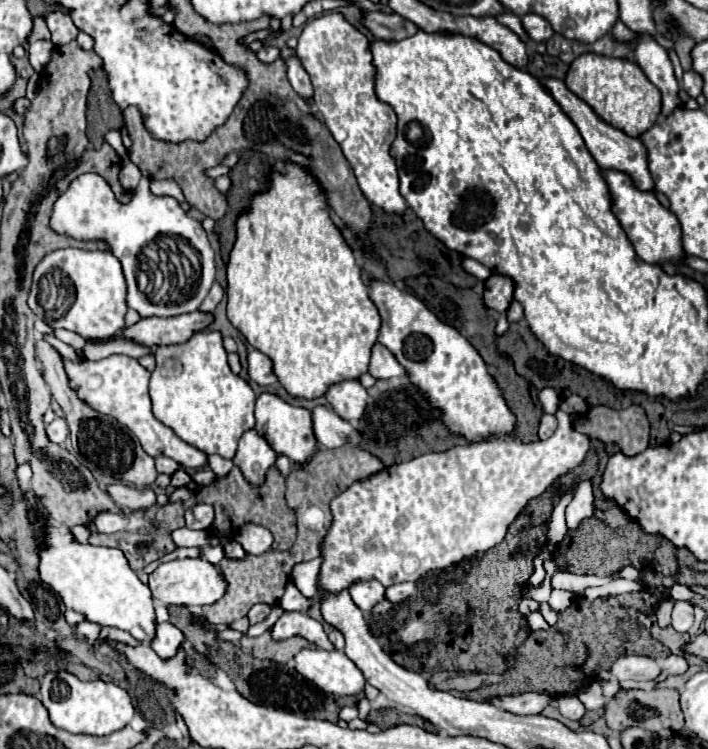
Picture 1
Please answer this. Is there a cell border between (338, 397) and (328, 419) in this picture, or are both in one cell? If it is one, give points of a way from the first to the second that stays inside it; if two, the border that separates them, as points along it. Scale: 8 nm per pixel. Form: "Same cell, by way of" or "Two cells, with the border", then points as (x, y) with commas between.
Two cells, with the border (328, 406), (333, 408), (333, 411), (341, 419), (345, 419), (346, 422), (355, 425)

